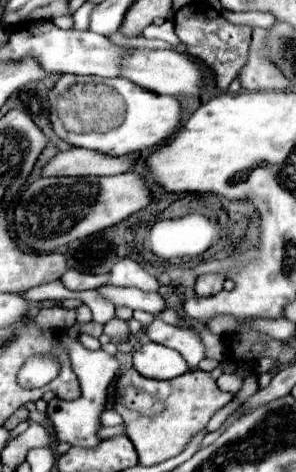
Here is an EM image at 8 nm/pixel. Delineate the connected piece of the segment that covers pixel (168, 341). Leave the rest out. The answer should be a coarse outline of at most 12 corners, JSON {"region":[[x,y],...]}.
{"region":[[160,319],[146,325],[154,343],[176,349],[190,369],[206,357],[198,333]]}

